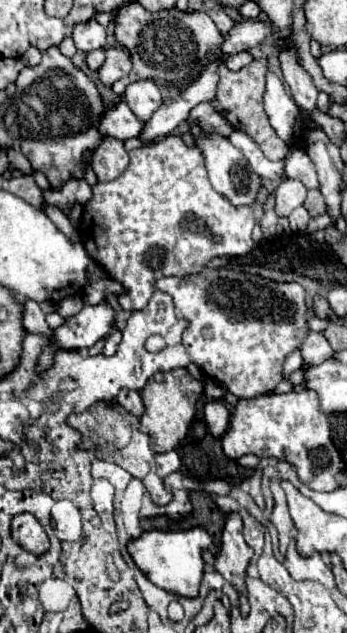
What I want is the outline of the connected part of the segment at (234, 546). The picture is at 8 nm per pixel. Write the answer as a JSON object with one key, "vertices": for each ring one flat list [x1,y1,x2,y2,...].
{"vertices":[[230,513,222,531,222,549,214,561,214,569,222,573,222,577,238,591,240,595,240,611,246,617,250,613,248,597,246,597,246,567,254,555,254,551,246,545,242,535,242,519,238,513]]}

